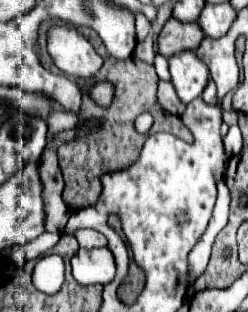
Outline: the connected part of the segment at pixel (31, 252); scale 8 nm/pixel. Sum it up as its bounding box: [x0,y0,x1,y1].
[23,233,61,260]

